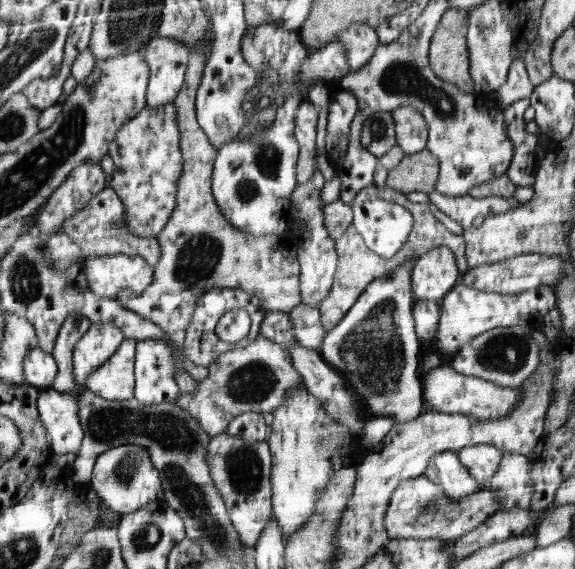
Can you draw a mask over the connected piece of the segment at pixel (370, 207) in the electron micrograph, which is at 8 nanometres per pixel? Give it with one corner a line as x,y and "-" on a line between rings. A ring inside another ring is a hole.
374,183
371,188
361,189
350,206
353,211
352,226
365,238
367,245
378,255
385,258
395,256
407,242
413,226
413,216
404,206
381,200
377,196
378,187

